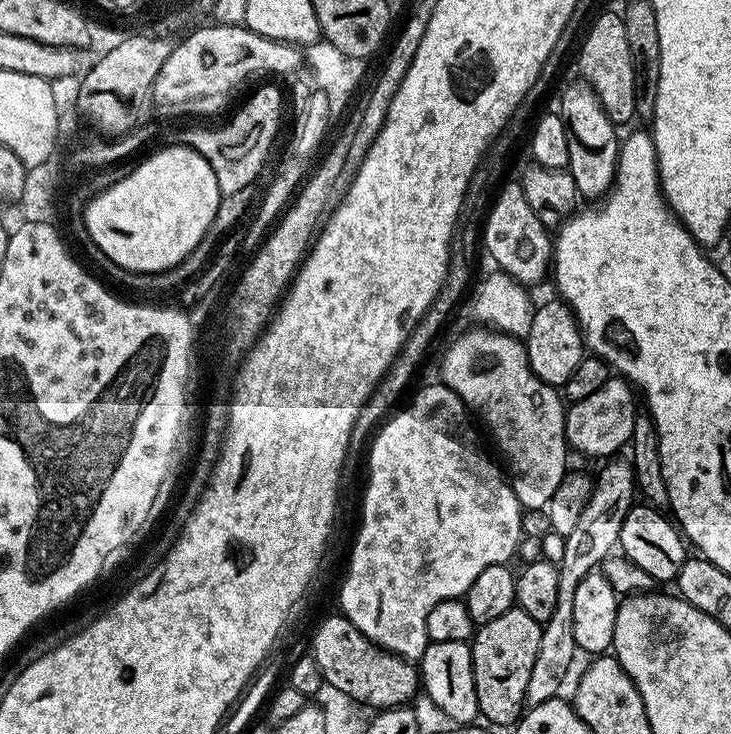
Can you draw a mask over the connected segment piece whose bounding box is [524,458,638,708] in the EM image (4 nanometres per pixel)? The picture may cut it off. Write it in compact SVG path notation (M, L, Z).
M609 459L605 463L608 465L600 473L595 473L590 502L586 502L586 510L582 510L572 533L564 537L565 554L558 564L558 606L554 606L554 614L542 627L538 658L534 658L534 667L530 669L530 683L526 685L524 703L528 708L547 700L555 700L561 695L560 687L563 686L576 656L578 657L573 633L574 592L588 573L599 569L604 559L613 555L614 549L619 545L622 522L637 499L638 489L632 465L627 459L620 459Z

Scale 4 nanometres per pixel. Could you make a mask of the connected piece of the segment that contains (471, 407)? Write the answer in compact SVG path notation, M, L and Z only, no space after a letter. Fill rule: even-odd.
M472 326L469 332L464 332L452 345L448 348L448 353L444 356L444 361L440 364L439 379L449 388L458 394L458 398L462 398L462 402L467 406L469 413L474 414L475 419L488 427L490 435L496 439L496 444L500 447L502 455L508 459L508 464L516 473L511 473L510 483L512 486L512 493L518 498L521 509L528 510L528 508L540 508L540 510L547 509L550 498L554 494L554 490L558 490L558 482L562 482L562 478L569 471L568 456L570 457L570 449L568 441L564 438L564 414L566 411L565 401L562 399L561 393L557 391L553 385L542 382L534 374L534 370L528 365L528 349L517 337L508 336L504 332L497 332L487 326Z

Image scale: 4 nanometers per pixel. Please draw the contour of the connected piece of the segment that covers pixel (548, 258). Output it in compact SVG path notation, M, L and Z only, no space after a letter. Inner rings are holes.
M512 182L504 189L495 193L486 219L482 224L482 244L488 247L492 260L499 271L512 277L517 284L531 286L536 284L544 275L549 275L554 264L554 240L549 229L530 210L526 202L526 194L522 194L519 183ZM488 220L488 221L487 221Z

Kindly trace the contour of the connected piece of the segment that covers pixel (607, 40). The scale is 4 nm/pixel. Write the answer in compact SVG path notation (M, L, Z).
M604 12L592 24L592 29L588 32L588 37L584 40L584 45L580 48L580 72L583 79L596 92L596 97L602 102L606 114L617 126L623 126L631 117L637 115L635 110L635 72L636 68L632 62L630 45L626 40L626 26L623 15L612 12Z

